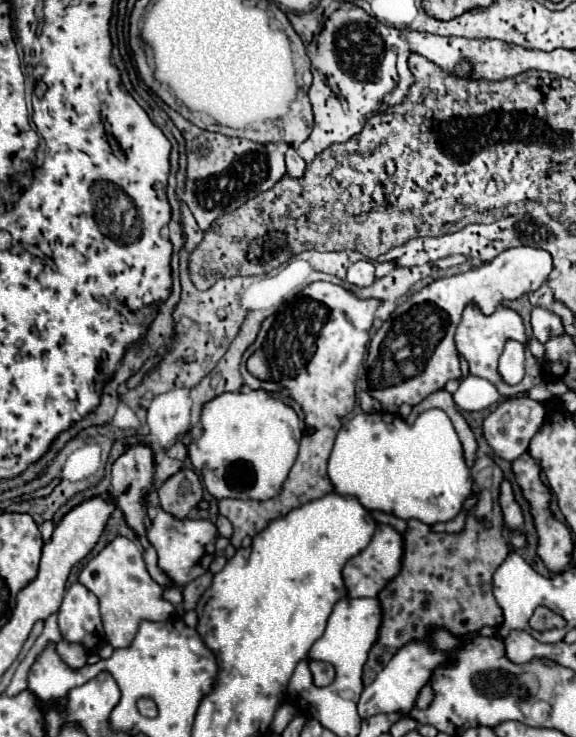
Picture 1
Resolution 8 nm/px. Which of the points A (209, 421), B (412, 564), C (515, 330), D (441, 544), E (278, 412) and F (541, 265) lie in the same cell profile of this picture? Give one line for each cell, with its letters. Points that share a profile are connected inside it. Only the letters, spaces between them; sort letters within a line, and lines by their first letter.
A E
B D
C
F

